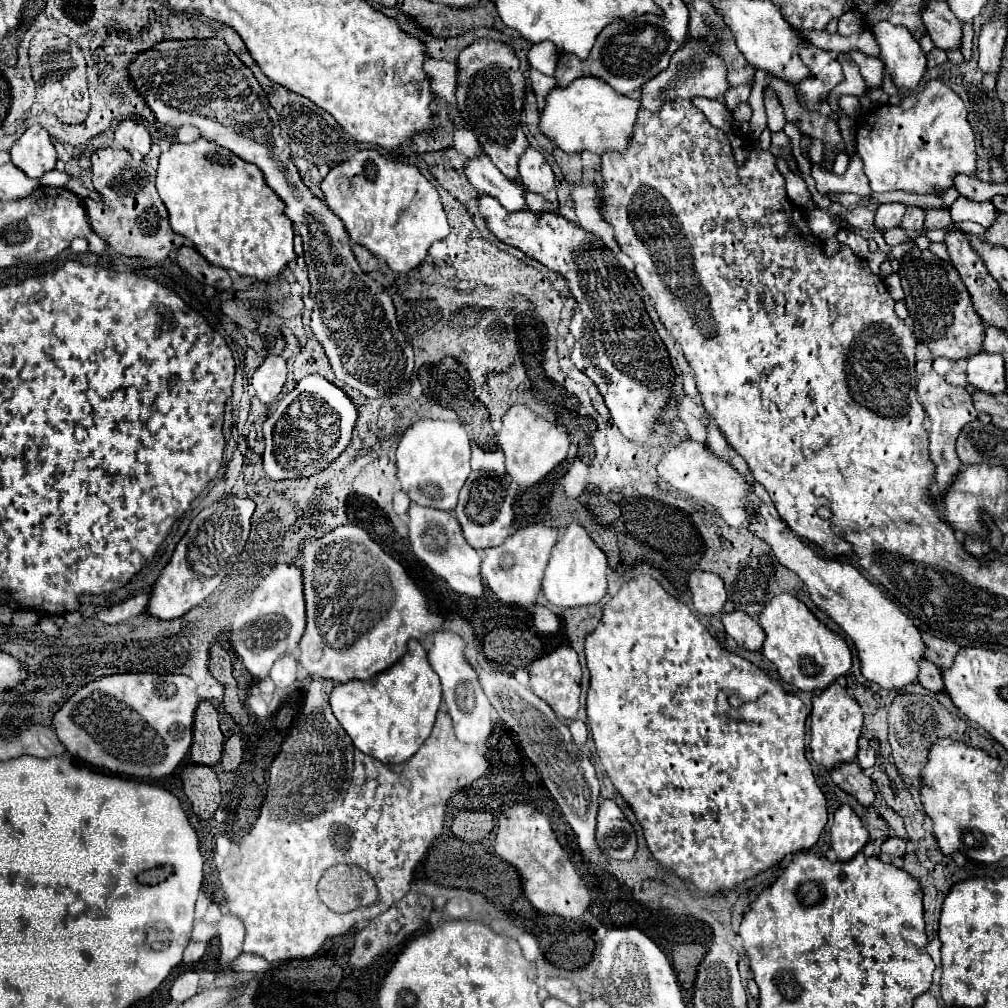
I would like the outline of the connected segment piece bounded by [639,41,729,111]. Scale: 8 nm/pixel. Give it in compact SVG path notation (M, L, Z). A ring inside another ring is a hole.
M687 41L681 49L675 51L671 63L665 71L655 75L647 85L641 89L641 105L649 111L659 111L665 101L675 99L691 99L691 97L707 97L707 99L721 99L723 93L729 89L727 83L727 69L719 57L707 51L707 43L703 41Z

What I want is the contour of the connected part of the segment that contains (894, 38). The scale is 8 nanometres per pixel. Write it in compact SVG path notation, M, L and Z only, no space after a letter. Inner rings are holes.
M877 23L871 31L881 47L881 59L893 85L915 91L927 69L927 57L921 45L907 29L891 23Z

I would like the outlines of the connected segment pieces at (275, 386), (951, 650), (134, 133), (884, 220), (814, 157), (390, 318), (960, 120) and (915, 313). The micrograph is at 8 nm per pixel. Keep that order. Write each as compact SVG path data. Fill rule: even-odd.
M269 355L265 361L259 365L259 369L253 373L251 385L257 391L257 397L261 403L273 403L279 393L283 391L287 377L287 363L279 355Z
M923 633L923 641L927 645L927 659L935 663L939 669L949 669L953 665L955 655L959 653L959 645L953 641L945 641L939 637L933 637L929 633Z
M121 121L115 129L115 141L135 157L147 155L151 145L149 131L139 121Z
M885 203L885 205L879 205L877 209L877 215L875 215L875 225L879 229L891 229L891 227L897 227L903 213L905 213L905 205L903 203Z
M813 139L813 141L811 141L811 149L809 149L811 163L821 163L821 161L823 161L823 151L825 151L825 145L823 145L823 141L819 141L819 139Z
M167 39L133 57L129 63L129 79L139 89L139 95L159 123L175 129L181 125L195 125L203 139L227 147L243 161L257 165L263 171L267 185L281 197L285 203L285 215L295 223L295 231L303 237L303 257L309 269L311 297L315 301L311 313L311 331L319 345L323 345L337 381L357 389L365 397L381 397L407 391L411 387L413 375L413 347L409 339L399 331L393 301L383 285L359 269L359 263L351 251L349 237L343 229L343 221L339 221L339 217L335 217L331 209L327 209L327 205L323 205L323 201L303 185L299 171L295 169L289 155L289 145L281 137L277 113L269 105L267 95L251 69L241 63L241 59L225 45L223 39Z
M929 81L921 93L907 95L899 105L875 107L867 115L857 117L857 153L863 161L863 173L869 177L873 193L885 191L911 191L919 195L941 193L953 187L957 173L975 173L975 135L967 121L967 109L963 101L941 81Z
M913 247L913 251L903 255L899 275L901 287L907 295L905 303L909 309L909 317L913 319L913 333L919 343L929 347L933 359L947 357L951 361L957 361L969 359L983 351L983 319L975 313L971 297L957 269L949 261L935 257L931 251Z

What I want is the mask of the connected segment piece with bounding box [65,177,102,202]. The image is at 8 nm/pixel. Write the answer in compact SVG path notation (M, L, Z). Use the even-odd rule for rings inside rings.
M72 177L65 187L71 192L75 193L81 199L90 198L97 202L102 200L101 195L97 191L87 189L76 177Z

